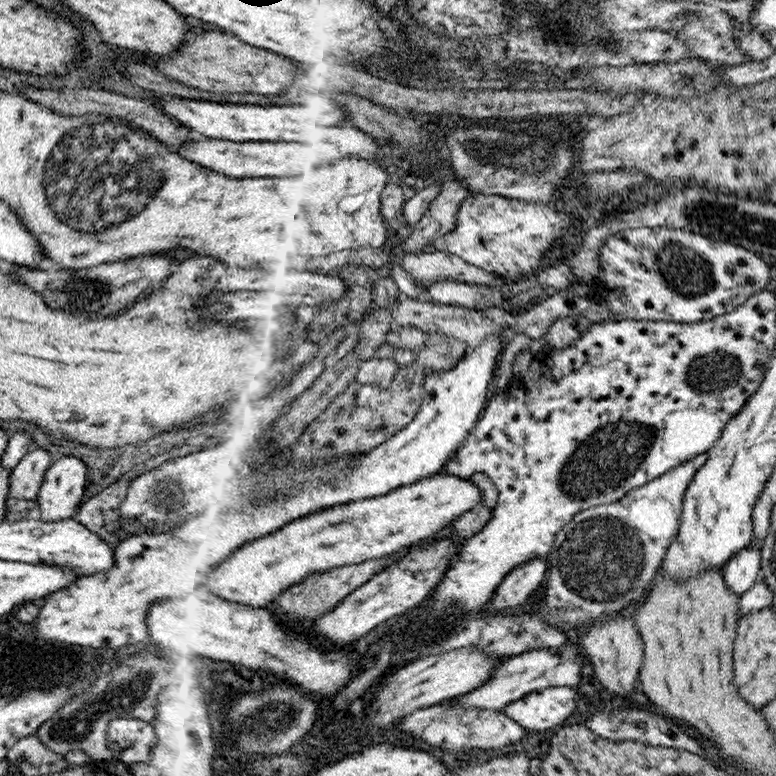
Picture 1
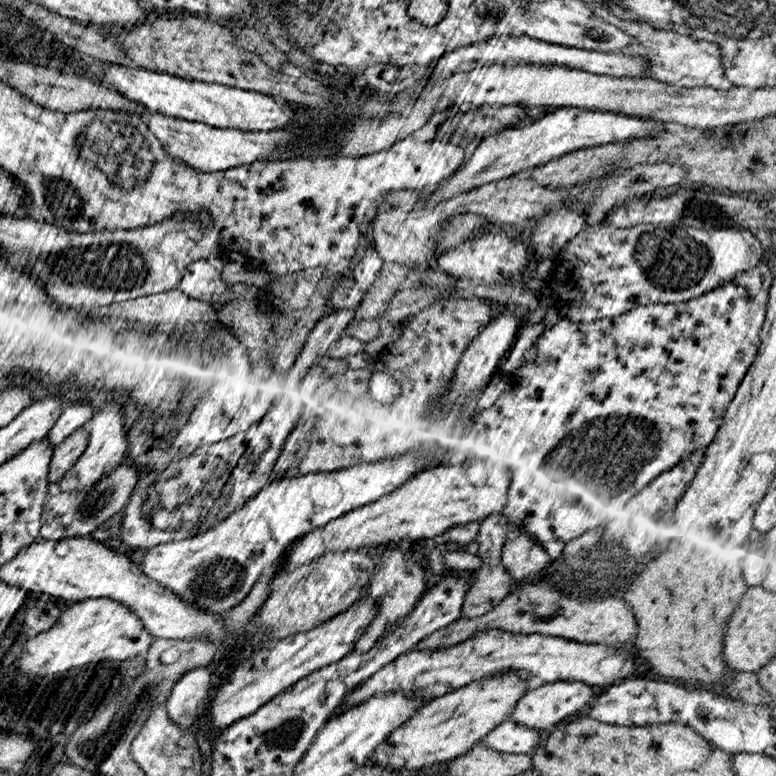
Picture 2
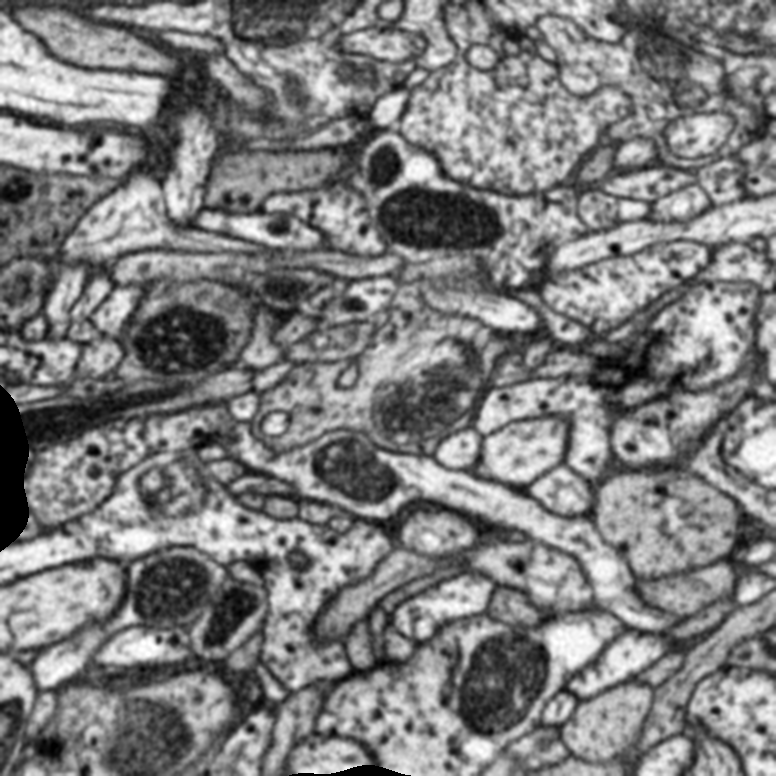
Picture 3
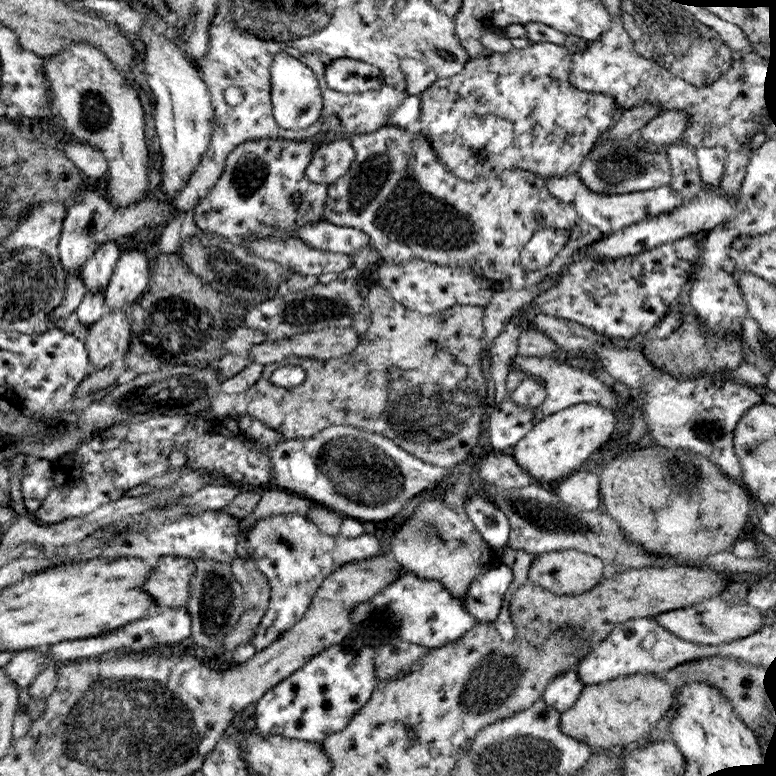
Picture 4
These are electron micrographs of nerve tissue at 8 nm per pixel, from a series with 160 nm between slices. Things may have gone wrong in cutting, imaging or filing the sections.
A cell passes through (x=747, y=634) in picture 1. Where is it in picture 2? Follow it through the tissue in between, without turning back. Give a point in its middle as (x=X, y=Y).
(x=763, y=623)

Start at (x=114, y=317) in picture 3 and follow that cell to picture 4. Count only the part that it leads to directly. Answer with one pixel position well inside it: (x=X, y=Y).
(x=130, y=279)

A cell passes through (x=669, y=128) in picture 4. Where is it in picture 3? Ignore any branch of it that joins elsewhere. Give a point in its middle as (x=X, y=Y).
(x=636, y=153)

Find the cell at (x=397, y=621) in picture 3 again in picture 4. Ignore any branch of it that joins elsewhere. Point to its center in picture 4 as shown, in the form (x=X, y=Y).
(x=484, y=596)

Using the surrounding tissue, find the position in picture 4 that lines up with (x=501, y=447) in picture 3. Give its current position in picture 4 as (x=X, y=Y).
(x=516, y=458)

